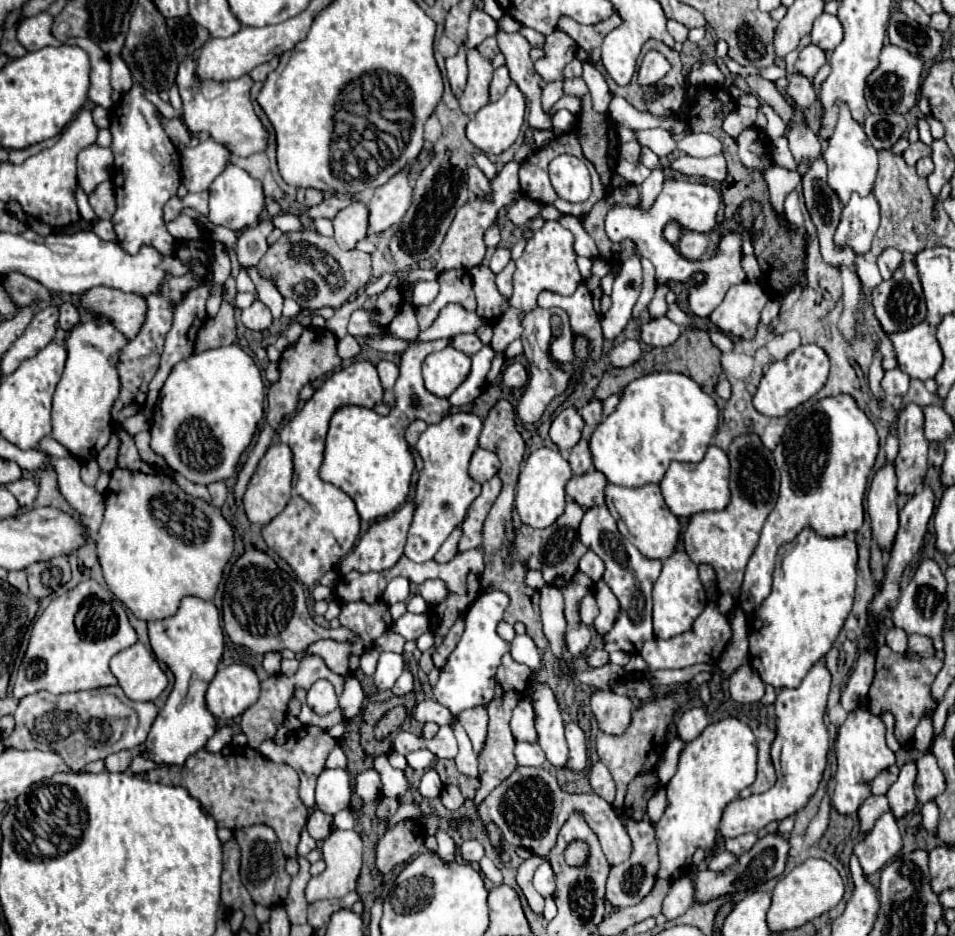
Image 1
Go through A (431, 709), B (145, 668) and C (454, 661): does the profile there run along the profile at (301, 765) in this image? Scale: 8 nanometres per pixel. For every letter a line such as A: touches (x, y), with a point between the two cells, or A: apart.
A: apart
B: apart
C: apart

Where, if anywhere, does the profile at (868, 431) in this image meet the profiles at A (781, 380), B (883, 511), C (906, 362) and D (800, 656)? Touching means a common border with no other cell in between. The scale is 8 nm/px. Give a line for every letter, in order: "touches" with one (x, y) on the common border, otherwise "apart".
A: touches (802, 403)
B: touches (867, 485)
C: apart
D: touches (791, 542)

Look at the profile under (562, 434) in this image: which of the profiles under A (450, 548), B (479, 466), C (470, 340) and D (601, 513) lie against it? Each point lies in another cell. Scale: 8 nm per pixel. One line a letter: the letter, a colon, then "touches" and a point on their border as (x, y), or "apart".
A: apart
B: apart
C: apart
D: apart

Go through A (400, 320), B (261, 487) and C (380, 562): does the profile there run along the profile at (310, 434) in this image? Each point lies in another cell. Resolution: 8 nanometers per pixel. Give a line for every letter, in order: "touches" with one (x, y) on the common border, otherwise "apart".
A: touches (323, 457)
B: touches (292, 480)
C: touches (348, 553)

